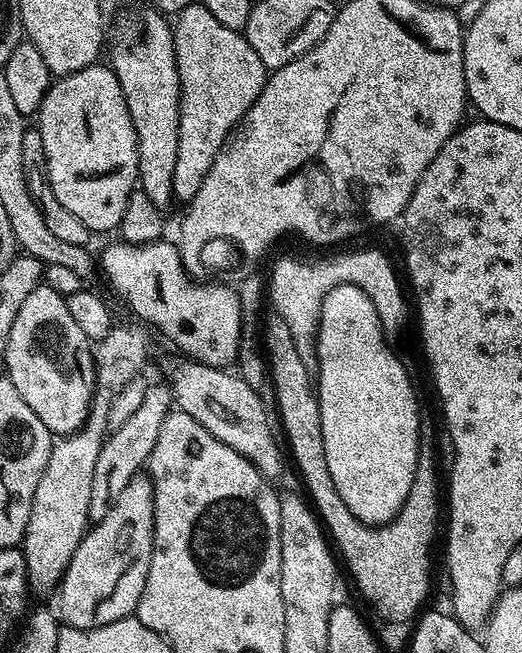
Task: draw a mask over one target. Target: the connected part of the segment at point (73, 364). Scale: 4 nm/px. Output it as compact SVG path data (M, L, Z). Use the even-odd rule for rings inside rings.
M43 282L30 290L26 302L18 306L18 314L14 318L14 326L10 326L10 338L6 342L2 360L7 378L21 394L23 401L38 414L39 421L52 432L53 437L68 436L84 425L96 389L94 344L78 327L78 322L74 322L68 301L65 296L58 294L58 290L50 290L50 286Z

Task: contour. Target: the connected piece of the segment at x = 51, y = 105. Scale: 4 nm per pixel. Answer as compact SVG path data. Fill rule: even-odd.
M97 62L69 76L59 77L52 87L49 88L46 98L42 102L38 113L38 127L42 134L44 162L48 173L48 181L54 190L54 194L58 197L58 202L62 202L62 206L66 206L66 210L70 210L70 214L74 214L74 218L78 218L78 222L86 225L89 233L108 232L111 228L112 231L119 229L122 222L122 214L126 211L126 202L137 187L140 171L138 170L138 138L134 134L134 122L130 122L130 110L126 106L126 98L122 94L122 86L118 86L118 78L114 74L114 70L107 63Z

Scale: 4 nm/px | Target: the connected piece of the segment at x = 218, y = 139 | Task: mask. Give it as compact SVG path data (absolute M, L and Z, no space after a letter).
M189 2L180 12L175 13L172 24L172 41L174 42L174 58L180 79L180 121L178 122L178 162L174 165L173 197L177 201L187 202L198 194L198 186L210 174L210 166L214 166L214 158L222 150L222 146L231 136L236 125L244 119L244 115L254 106L258 94L262 94L264 81L270 72L265 68L262 58L254 54L254 46L245 38L243 32L230 30L230 26L222 26L210 10L206 10L203 2Z

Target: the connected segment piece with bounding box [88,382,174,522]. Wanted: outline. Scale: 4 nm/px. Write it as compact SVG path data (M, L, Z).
M164 382L149 383L144 389L144 397L138 411L127 422L122 422L122 426L109 431L102 450L98 450L98 462L94 465L94 482L90 482L89 521L100 521L110 510L116 495L147 465L148 456L158 442L158 430L162 430L162 422L166 422L168 413L173 411L173 408L172 389L169 385Z

